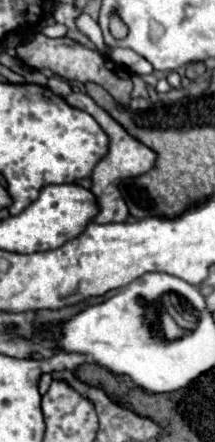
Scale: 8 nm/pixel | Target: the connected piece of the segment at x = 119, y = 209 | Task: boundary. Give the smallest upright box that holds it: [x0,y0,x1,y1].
[65,92,155,224]

